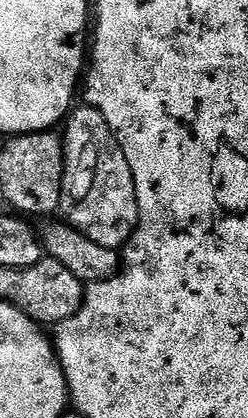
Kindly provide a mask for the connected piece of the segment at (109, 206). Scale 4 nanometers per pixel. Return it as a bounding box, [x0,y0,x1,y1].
[60,104,138,250]

